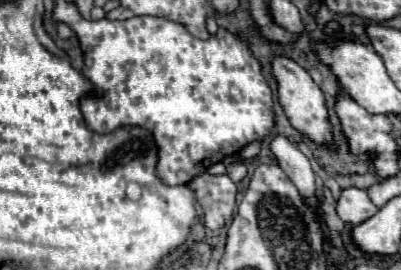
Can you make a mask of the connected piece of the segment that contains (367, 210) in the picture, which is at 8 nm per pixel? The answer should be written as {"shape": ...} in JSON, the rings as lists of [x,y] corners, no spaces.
{"shape":[[[346,187],[340,191],[336,211],[344,223],[358,225],[358,223],[370,219],[378,211],[378,207],[370,201],[368,191],[356,189],[356,187]]]}

